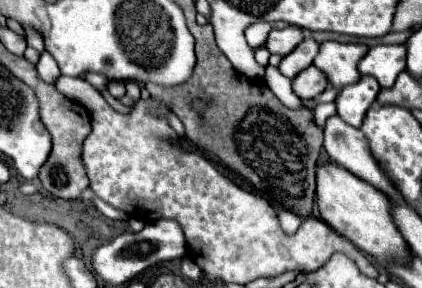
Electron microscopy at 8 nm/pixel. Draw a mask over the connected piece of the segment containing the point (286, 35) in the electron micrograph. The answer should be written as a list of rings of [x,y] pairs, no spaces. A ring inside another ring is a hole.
[[[286,26],[282,30],[272,30],[268,36],[268,42],[266,42],[266,48],[272,54],[286,56],[304,40],[304,36],[306,36],[306,32],[300,30],[298,26]]]

